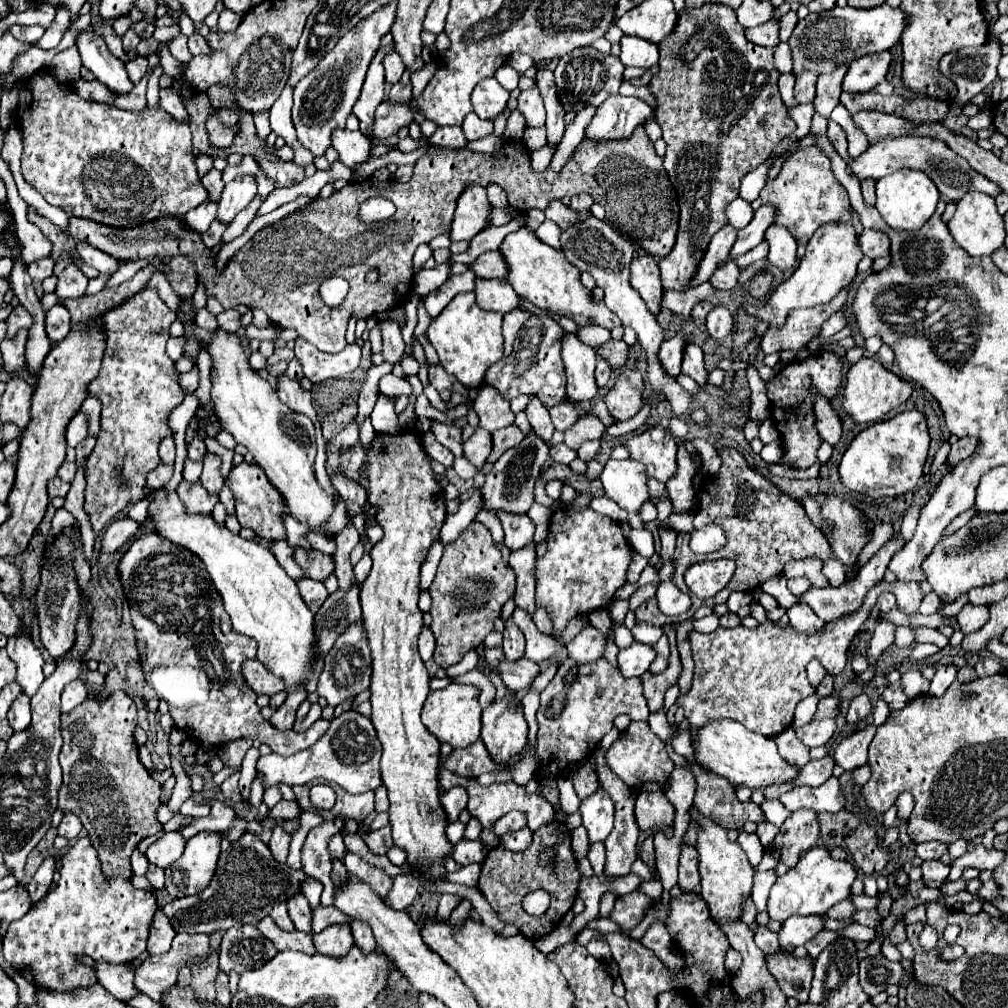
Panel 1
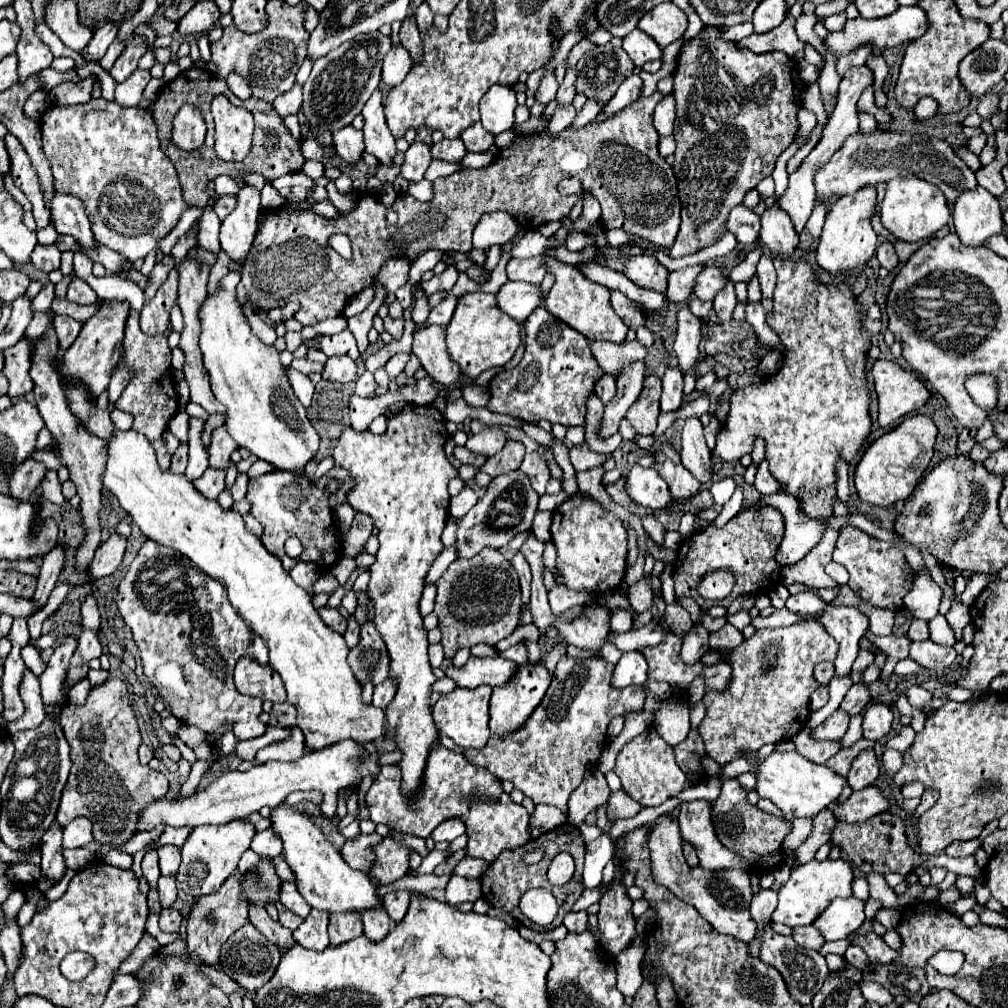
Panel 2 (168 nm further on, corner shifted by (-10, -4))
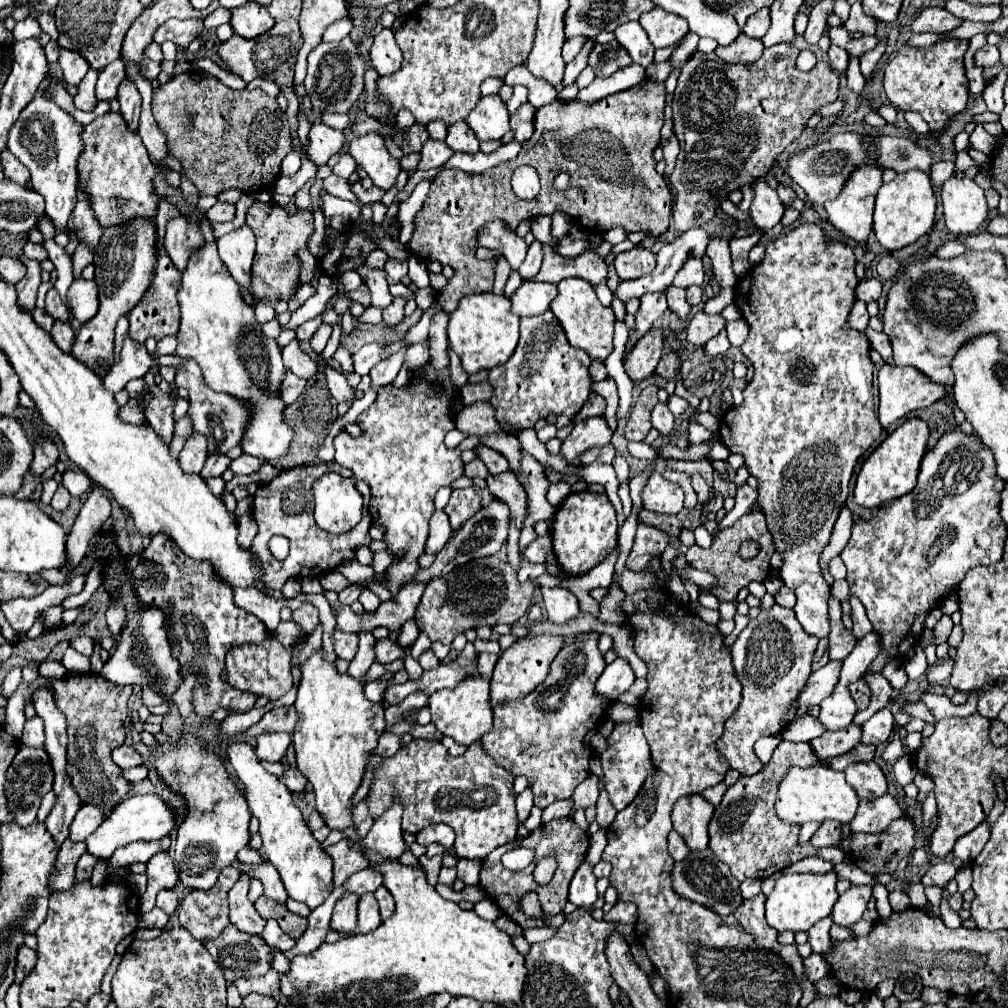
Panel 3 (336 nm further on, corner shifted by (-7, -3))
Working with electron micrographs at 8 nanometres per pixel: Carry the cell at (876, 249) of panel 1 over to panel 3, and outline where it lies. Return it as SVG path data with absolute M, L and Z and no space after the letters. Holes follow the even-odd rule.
M884 256L876 264L876 274L880 280L892 280L900 272L900 268L902 268L902 264L894 256Z

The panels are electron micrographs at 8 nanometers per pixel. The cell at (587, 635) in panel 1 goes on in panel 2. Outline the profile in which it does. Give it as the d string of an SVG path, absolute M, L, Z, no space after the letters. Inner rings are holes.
M591 605L581 619L573 623L555 623L555 627L561 629L567 643L597 653L611 633L611 613L601 605Z

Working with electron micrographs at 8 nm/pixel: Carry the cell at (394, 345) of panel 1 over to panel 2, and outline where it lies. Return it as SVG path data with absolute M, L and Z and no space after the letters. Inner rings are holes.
M387 315L383 321L385 321L385 331L391 333L393 339L399 341L401 335L403 335L403 319L391 319L391 317Z

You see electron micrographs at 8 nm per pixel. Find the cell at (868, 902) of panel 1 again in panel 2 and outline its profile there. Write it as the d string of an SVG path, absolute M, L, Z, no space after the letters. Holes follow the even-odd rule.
M857 897L835 899L815 921L813 925L823 935L825 941L847 939L849 933L861 927L863 917L863 901Z

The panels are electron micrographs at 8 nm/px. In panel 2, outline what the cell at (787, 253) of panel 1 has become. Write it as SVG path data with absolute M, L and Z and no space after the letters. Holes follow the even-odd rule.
M775 205L763 213L763 227L759 233L759 241L779 257L791 257L799 245L799 233L795 225L783 211L775 211Z

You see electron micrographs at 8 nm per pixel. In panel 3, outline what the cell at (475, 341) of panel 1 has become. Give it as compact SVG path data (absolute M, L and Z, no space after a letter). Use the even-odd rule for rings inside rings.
M492 292L470 294L468 298L462 298L460 306L450 316L448 322L450 348L460 356L466 374L474 374L482 368L490 370L498 364L504 364L512 356L520 336L518 326L520 326L520 316L516 316L510 310L510 298L496 296Z

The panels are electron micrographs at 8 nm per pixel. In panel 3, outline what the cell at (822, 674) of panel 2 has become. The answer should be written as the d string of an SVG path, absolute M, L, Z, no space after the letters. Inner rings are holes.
M820 638L818 642L818 650L814 654L814 662L812 662L812 670L818 670L822 666L826 666L830 662L828 658L828 638Z

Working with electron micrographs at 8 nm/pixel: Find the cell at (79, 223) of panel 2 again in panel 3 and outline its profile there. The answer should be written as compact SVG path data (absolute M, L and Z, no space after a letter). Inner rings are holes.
M38 90L32 102L28 102L20 118L14 122L8 136L8 150L30 170L32 186L46 198L46 214L60 228L66 226L68 214L72 214L72 206L76 206L78 158L84 150L80 132L82 126L74 122L64 110L60 110L52 100L44 98Z

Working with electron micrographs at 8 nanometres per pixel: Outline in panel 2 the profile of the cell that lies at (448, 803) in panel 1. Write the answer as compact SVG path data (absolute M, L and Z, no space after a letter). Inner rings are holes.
M453 817L453 819L443 821L439 827L435 827L435 831L431 833L431 839L433 841L453 841L463 833L465 833L463 821L459 817Z

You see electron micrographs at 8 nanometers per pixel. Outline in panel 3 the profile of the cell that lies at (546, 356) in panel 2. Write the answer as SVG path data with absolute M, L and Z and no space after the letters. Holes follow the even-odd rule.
M548 310L546 314L522 318L520 324L520 342L504 366L496 366L488 374L488 382L494 388L490 404L496 410L496 420L506 422L518 430L534 428L534 424L548 414L564 414L574 418L590 396L590 366L588 354L584 350L568 344L566 334Z

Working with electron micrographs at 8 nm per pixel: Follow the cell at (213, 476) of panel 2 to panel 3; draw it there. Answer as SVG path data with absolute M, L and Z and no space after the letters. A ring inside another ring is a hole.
M208 454L206 464L204 464L200 476L202 476L202 478L208 478L208 476L222 476L222 474L228 470L230 462L232 462L232 460L230 460L228 456L224 456L224 454Z

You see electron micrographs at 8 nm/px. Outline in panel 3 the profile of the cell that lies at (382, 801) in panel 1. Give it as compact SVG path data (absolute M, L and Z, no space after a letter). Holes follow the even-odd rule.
M422 855L419 858L420 865L424 869L424 873L428 883L435 886L438 883L438 874L441 868L443 855L436 855L432 858L428 858L426 855Z

